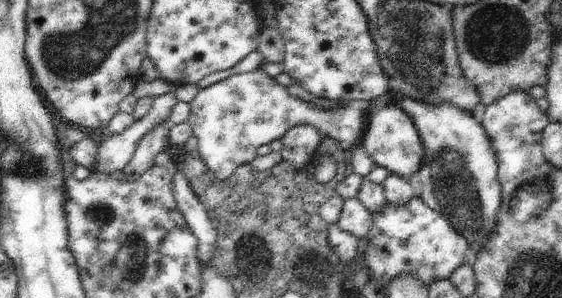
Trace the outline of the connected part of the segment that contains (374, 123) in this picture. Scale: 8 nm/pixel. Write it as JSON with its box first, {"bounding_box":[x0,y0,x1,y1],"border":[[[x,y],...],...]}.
{"bounding_box":[359,107,425,179],"border":[[[383,107],[383,109],[373,109],[367,111],[367,129],[359,141],[363,151],[375,161],[377,167],[385,167],[391,171],[391,175],[399,175],[403,179],[411,177],[413,173],[419,173],[423,167],[423,157],[425,157],[425,147],[421,141],[421,135],[417,127],[413,125],[411,117],[397,107]]]}

